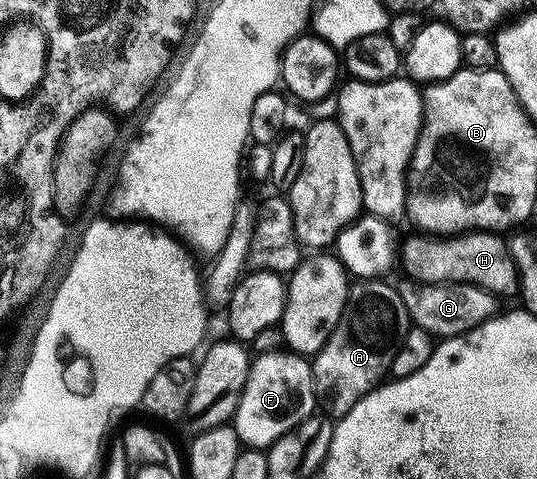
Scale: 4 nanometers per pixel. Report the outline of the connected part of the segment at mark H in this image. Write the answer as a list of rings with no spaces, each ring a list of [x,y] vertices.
[[[471,231],[463,235],[434,237],[428,233],[413,233],[399,247],[399,267],[408,278],[422,283],[470,283],[492,295],[516,296],[519,291],[517,266],[509,252],[509,244],[500,234],[491,231]]]

